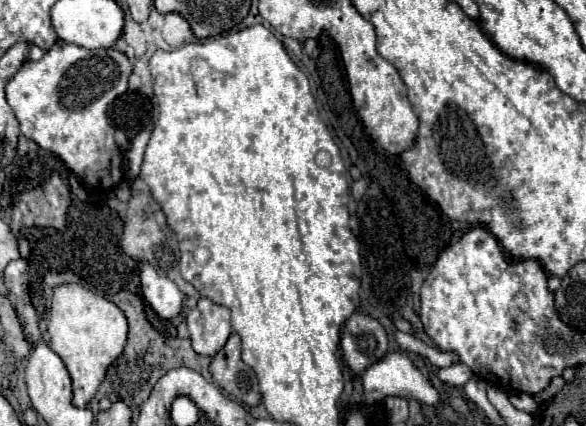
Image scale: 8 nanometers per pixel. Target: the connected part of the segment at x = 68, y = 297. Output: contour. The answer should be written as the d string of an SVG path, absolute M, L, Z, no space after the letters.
M62 284L54 290L50 312L50 348L62 358L72 378L72 402L84 408L104 380L106 368L122 354L128 336L128 322L120 308L78 284Z

